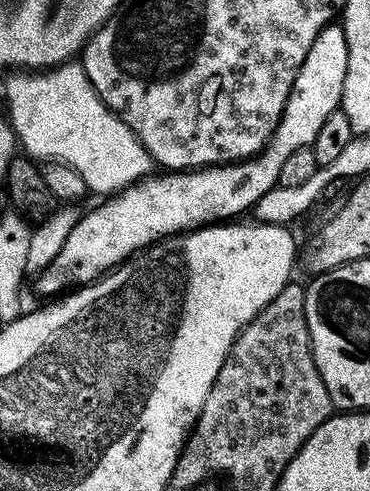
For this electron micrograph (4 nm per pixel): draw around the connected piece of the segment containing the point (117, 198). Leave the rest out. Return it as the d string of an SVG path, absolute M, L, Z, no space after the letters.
M330 23L323 31L319 31L319 39L311 43L311 51L307 51L307 59L303 59L303 67L299 67L299 75L295 75L295 83L287 103L283 107L283 115L271 135L256 157L248 157L246 161L238 161L228 165L211 165L208 169L190 169L188 171L161 171L128 185L119 193L114 193L102 203L98 209L89 214L78 216L77 226L67 235L67 243L63 243L63 251L55 255L53 262L41 273L36 274L37 289L45 299L53 299L66 291L72 291L82 285L89 285L98 277L111 269L117 268L121 262L132 257L134 253L148 249L162 237L171 237L174 233L188 233L190 229L199 229L203 225L215 225L240 218L248 214L253 204L260 197L267 195L274 185L278 184L283 163L300 148L310 148L318 133L319 127L331 111L341 107L343 83L347 79L347 39L345 30L340 24Z

